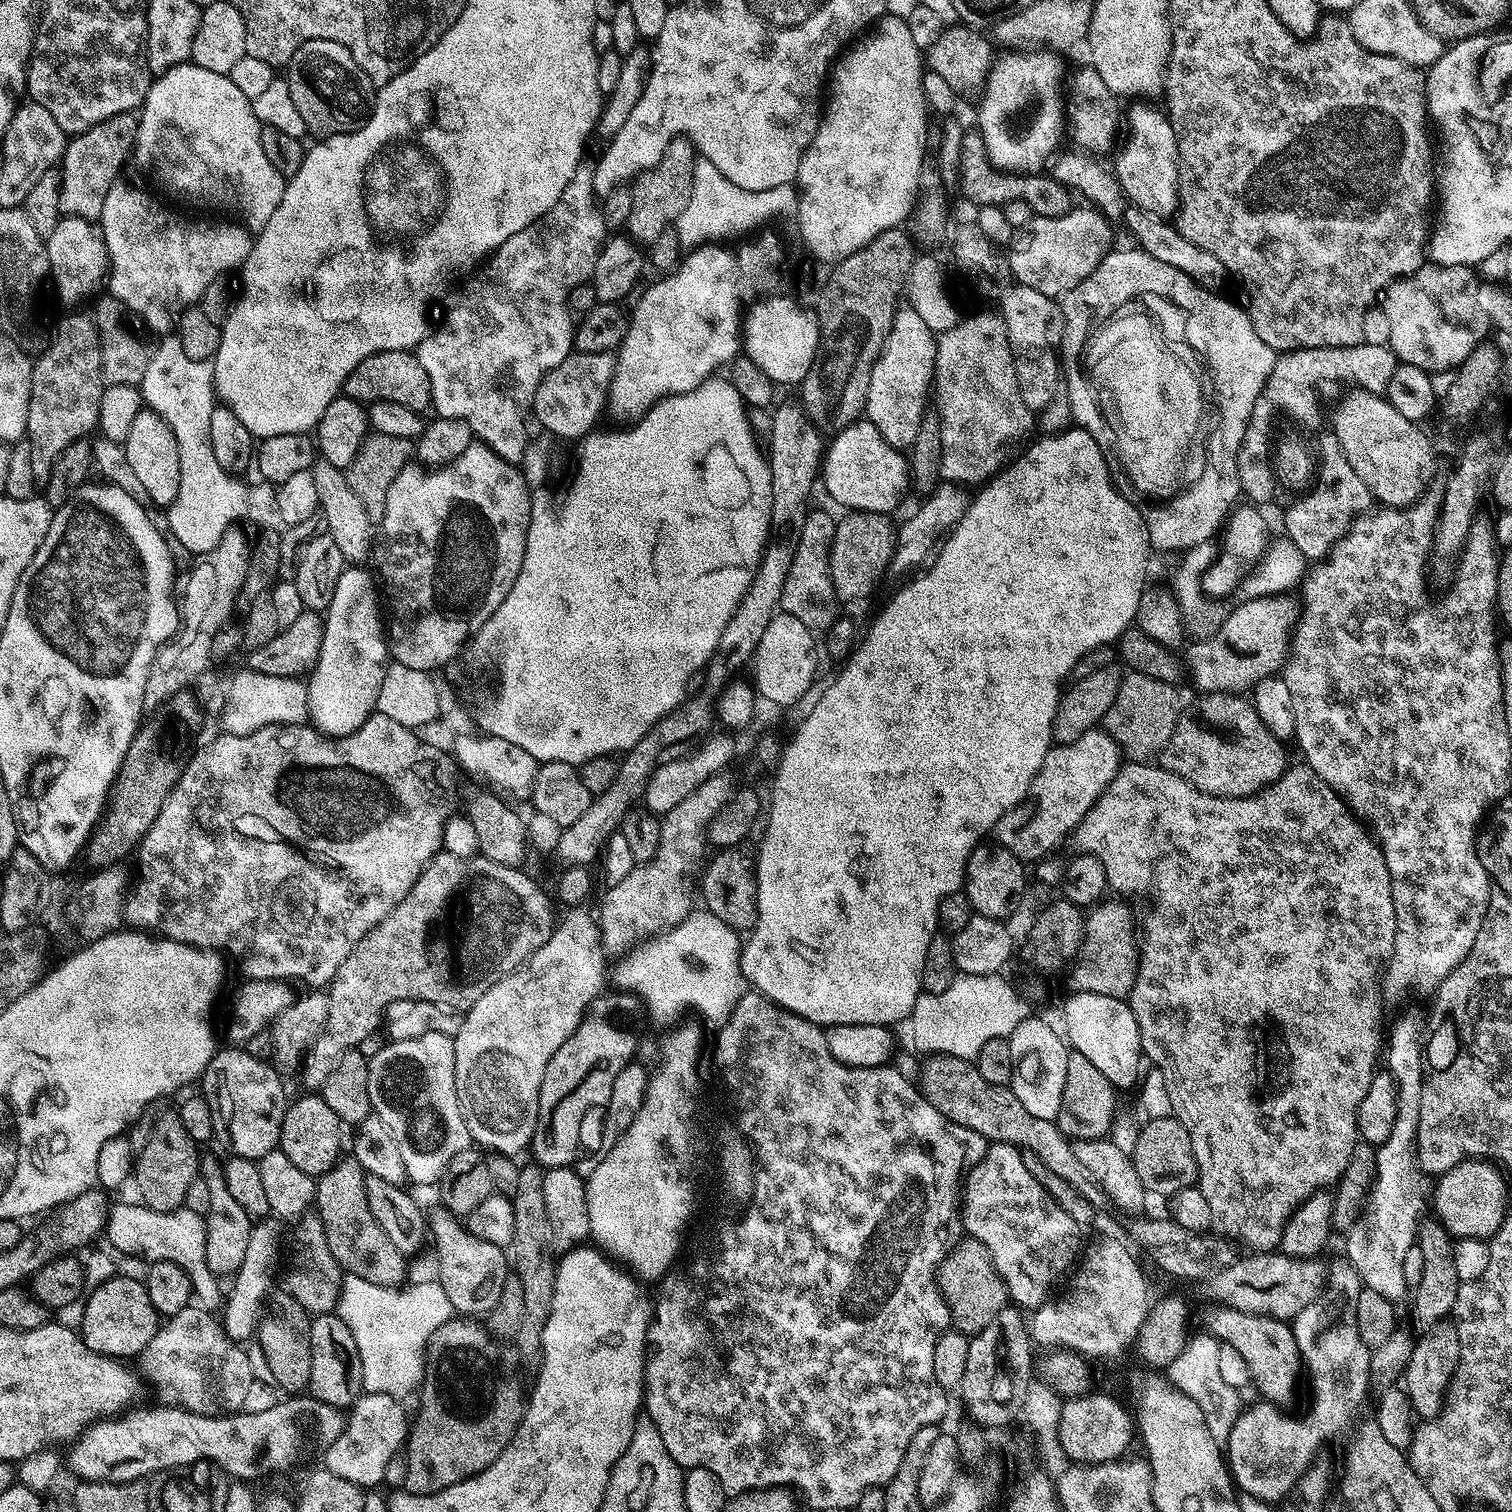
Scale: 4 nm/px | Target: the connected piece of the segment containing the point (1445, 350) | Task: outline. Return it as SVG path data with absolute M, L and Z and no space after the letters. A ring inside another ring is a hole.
M1425 262L1419 270L1411 272L1409 276L1400 276L1396 280L1391 280L1387 288L1382 293L1382 304L1384 300L1384 320L1388 323L1388 337L1386 343L1391 348L1397 361L1401 364L1409 364L1410 366L1418 366L1422 370L1426 370L1429 374L1437 374L1436 372L1448 372L1460 367L1462 362L1466 362L1466 358L1470 354L1470 350L1474 350L1474 346L1485 343L1487 332L1490 332L1490 325L1488 322L1488 315L1484 309L1484 303L1481 300L1482 288L1476 285L1476 276L1469 265L1463 264L1462 266L1444 266L1442 264L1433 264Z

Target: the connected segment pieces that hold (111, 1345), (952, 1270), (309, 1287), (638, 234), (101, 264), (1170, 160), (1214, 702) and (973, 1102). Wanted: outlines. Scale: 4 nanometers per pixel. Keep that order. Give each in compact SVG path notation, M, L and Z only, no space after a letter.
M115 1274L97 1289L89 1291L83 1304L84 1317L78 1323L78 1331L86 1346L101 1356L139 1357L162 1323L160 1313L154 1310L154 1302L150 1302L143 1279L137 1277L135 1280L132 1276Z
M964 1238L960 1245L949 1251L936 1269L936 1285L952 1319L951 1327L957 1332L975 1334L981 1332L989 1322L1009 1303L1008 1288L1002 1282L990 1252L982 1242Z
M309 1210L291 1225L292 1237L286 1240L286 1263L282 1268L282 1278L284 1274L283 1291L288 1292L304 1309L310 1314L328 1314L339 1305L340 1289L344 1287L344 1276L339 1262L336 1261L330 1247L327 1246L326 1234L323 1232L322 1218L315 1211Z
M684 137L674 139L663 151L662 158L650 166L631 185L634 194L634 210L630 210L630 218L626 232L637 245L649 246L658 238L658 234L667 227L673 226L686 210L686 202L690 202L690 190L694 182L694 166L698 154L691 143Z
M65 216L58 222L58 226L54 226L54 234L46 237L46 243L50 258L50 284L56 287L57 298L64 304L76 304L72 306L80 306L83 300L91 301L107 281L110 267L106 238L99 223L86 218Z
M1136 102L1132 109L1127 109L1126 120L1132 123L1132 133L1128 136L1128 145L1119 149L1120 157L1116 160L1114 175L1123 195L1133 205L1144 211L1153 211L1160 218L1168 218L1172 212L1175 213L1180 206L1180 155L1178 154L1178 142L1172 129L1172 123L1168 121L1167 115L1156 108L1147 108L1147 103Z
M1209 692L1199 697L1196 704L1196 716L1181 715L1176 724L1174 734L1170 742L1159 753L1159 763L1174 774L1178 774L1186 782L1190 782L1199 792L1205 792L1211 796L1252 796L1268 788L1279 776L1284 774L1289 767L1290 760L1284 753L1285 745L1258 718L1255 707L1244 701L1245 697L1230 692Z
M932 1054L920 1065L918 1087L926 1102L934 1106L950 1122L958 1122L958 1126L966 1126L978 1134L982 1134L989 1142L1012 1144L1021 1150L1034 1150L1054 1174L1058 1174L1065 1182L1070 1182L1074 1190L1086 1197L1091 1204L1097 1206L1105 1203L1104 1191L1086 1174L1086 1166L1078 1162L1072 1149L1073 1141L1060 1133L1060 1127L1046 1118L1034 1118L1034 1115L1018 1102L1008 1086L994 1086L978 1074L975 1063L957 1056Z

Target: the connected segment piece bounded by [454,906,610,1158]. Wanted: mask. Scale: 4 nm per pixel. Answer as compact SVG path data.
M584 906L567 909L565 916L559 917L550 939L523 966L490 986L490 990L464 1012L461 1030L454 1037L454 1078L466 1130L481 1149L516 1158L523 1148L525 1151L531 1145L546 1066L558 1046L578 1030L596 997L605 991L604 980L606 984L610 964L604 961L601 925L588 910Z

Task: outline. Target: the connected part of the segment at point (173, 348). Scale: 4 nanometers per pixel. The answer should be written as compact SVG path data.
M168 334L157 348L151 349L146 374L138 385L145 405L160 415L174 430L178 442L178 462L182 462L182 482L178 482L178 498L167 505L167 531L190 554L214 550L222 534L248 512L248 492L244 480L231 476L214 458L210 446L210 414L214 407L212 360L194 361L185 355L176 334Z

